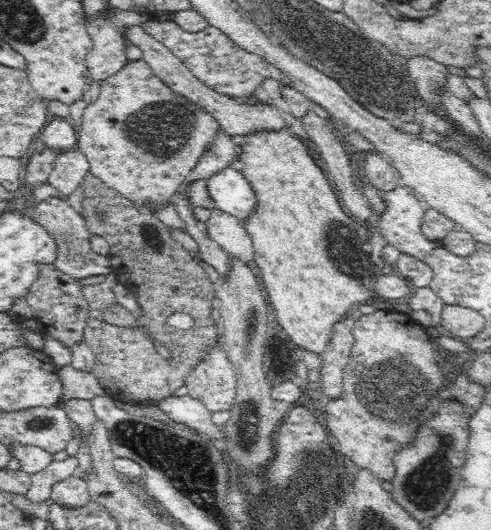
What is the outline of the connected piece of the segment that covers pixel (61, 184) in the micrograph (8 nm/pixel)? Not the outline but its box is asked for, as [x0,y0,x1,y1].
[47,147,89,198]

